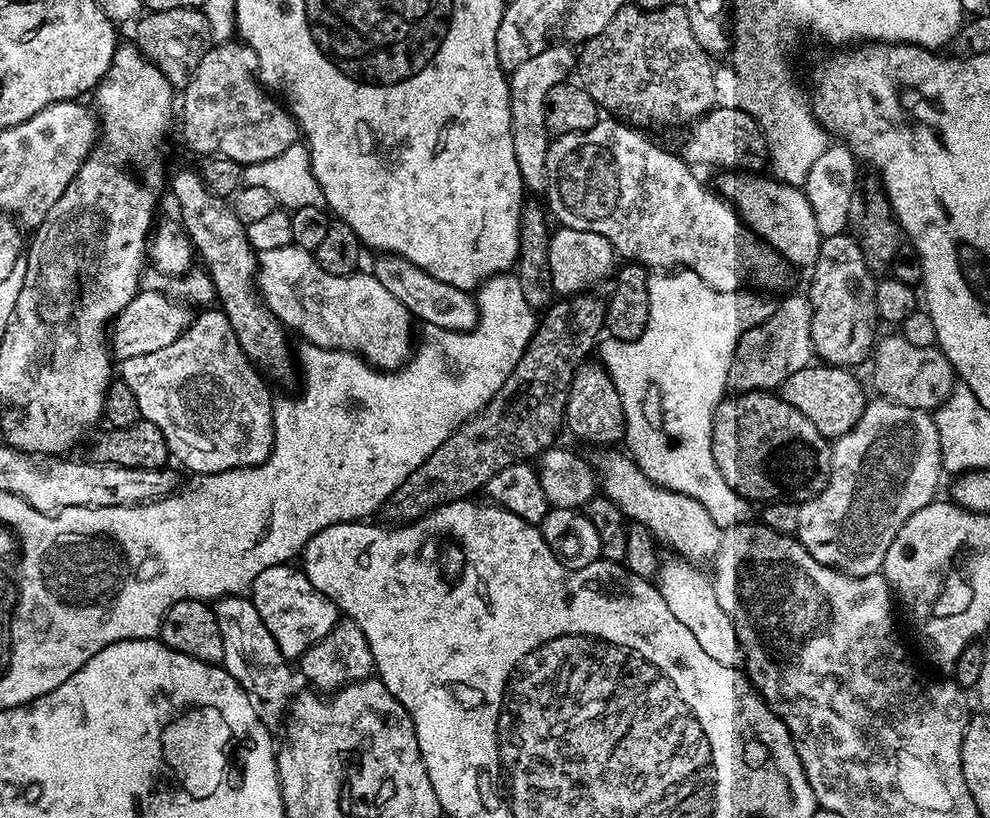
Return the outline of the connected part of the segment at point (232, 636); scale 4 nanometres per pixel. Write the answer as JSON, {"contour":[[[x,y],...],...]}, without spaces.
{"contour":[[[223,596],[215,601],[212,609],[218,618],[218,630],[221,631],[224,670],[247,693],[259,720],[269,731],[277,731],[276,728],[283,725],[296,692],[287,657],[278,650],[277,643],[263,625],[262,618],[259,617],[258,610],[255,610],[249,597]]]}

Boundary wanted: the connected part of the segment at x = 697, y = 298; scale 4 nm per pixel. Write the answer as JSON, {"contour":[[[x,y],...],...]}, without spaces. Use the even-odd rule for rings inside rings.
{"contour":[[[664,270],[649,275],[650,306],[642,334],[637,340],[608,338],[598,348],[599,363],[610,374],[622,398],[626,432],[630,440],[632,436],[633,446],[644,448],[654,443],[656,436],[660,436],[660,456],[635,457],[642,474],[646,474],[646,478],[650,478],[653,484],[694,498],[721,528],[733,528],[735,524],[745,523],[749,519],[750,504],[728,485],[726,478],[722,478],[722,470],[718,470],[718,462],[714,462],[712,414],[717,404],[725,399],[728,371],[740,336],[747,328],[770,318],[773,309],[771,303],[767,304],[762,297],[755,296],[760,294],[748,291],[719,292],[703,284],[698,274],[687,270]]]}

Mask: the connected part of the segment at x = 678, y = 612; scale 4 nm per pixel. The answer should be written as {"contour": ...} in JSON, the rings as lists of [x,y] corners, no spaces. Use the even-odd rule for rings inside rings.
{"contour":[[[668,558],[659,565],[658,587],[662,598],[666,598],[666,606],[674,613],[674,618],[694,634],[698,646],[714,658],[714,662],[722,662],[722,666],[740,668],[742,664],[742,653],[740,643],[732,629],[732,623],[723,610],[718,606],[718,598],[714,594],[711,575],[701,570],[697,565],[689,564],[687,560],[679,558]]]}

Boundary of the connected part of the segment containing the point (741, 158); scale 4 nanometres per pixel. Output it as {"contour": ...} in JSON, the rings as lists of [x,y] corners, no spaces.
{"contour":[[[717,106],[701,116],[683,133],[678,155],[690,166],[709,164],[719,170],[760,170],[766,164],[764,133],[750,114],[737,108]]]}

